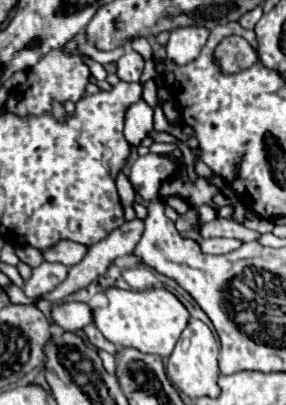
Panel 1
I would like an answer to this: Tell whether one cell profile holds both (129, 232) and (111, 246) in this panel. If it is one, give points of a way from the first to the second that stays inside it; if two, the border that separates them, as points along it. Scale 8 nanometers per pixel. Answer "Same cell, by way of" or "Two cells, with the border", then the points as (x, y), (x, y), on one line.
Same cell, by way of (124, 242)

